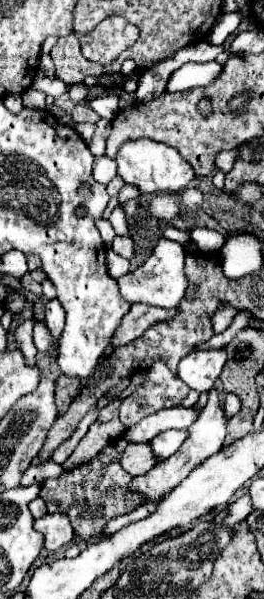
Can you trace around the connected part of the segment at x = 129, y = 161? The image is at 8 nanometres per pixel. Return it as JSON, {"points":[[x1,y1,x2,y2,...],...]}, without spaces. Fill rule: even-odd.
{"points":[[145,138,125,142,123,148,117,152,117,166,117,174,123,178,123,182,137,186,141,194,179,192,193,180,193,168,185,164,185,160,181,158,181,154,175,152,175,148]]}

